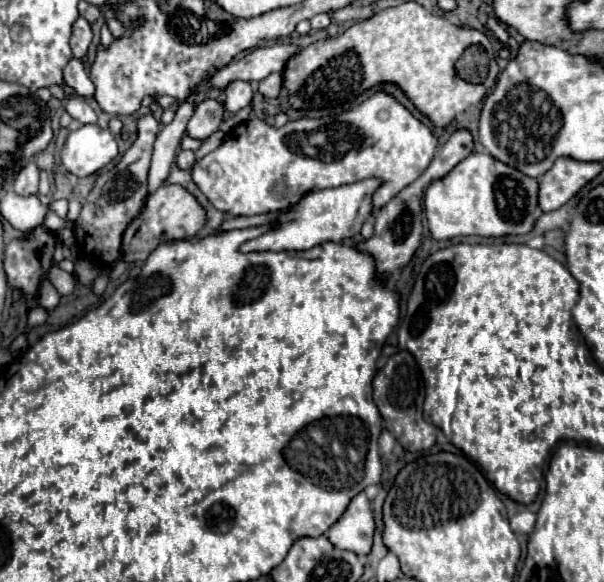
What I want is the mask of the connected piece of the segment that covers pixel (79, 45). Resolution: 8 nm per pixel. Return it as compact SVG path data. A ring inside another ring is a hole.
M78 18L74 22L74 30L72 30L72 38L70 38L70 48L74 58L84 58L88 52L88 46L92 42L92 28L84 18Z

